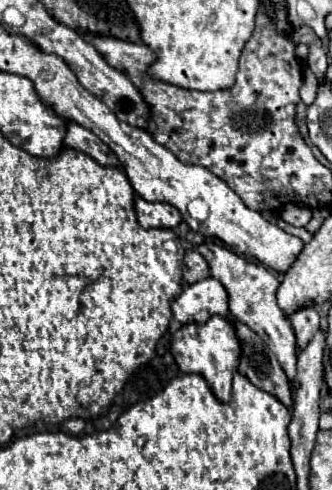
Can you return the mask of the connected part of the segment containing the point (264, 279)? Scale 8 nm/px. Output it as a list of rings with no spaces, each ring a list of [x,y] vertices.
[[[214,241],[198,243],[196,251],[208,261],[210,275],[214,279],[218,279],[226,287],[226,291],[230,295],[230,315],[236,321],[248,325],[276,353],[284,373],[288,375],[290,383],[294,383],[294,377],[296,377],[296,357],[298,357],[296,337],[292,333],[290,321],[284,317],[282,309],[276,303],[276,289],[280,285],[278,277],[272,271],[268,271],[264,265],[258,265],[258,263],[254,263],[254,261],[234,253],[232,249],[222,247],[220,243],[214,243]]]

